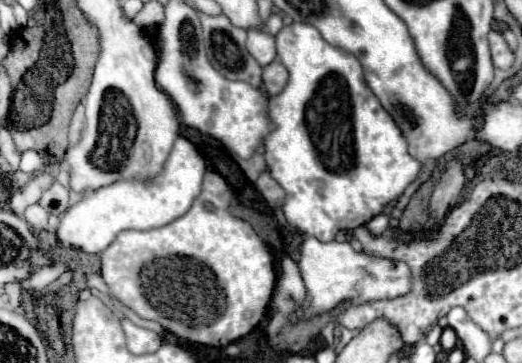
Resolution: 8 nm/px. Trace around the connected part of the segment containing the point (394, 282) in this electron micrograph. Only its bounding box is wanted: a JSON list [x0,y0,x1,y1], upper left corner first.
[299,238,413,320]

